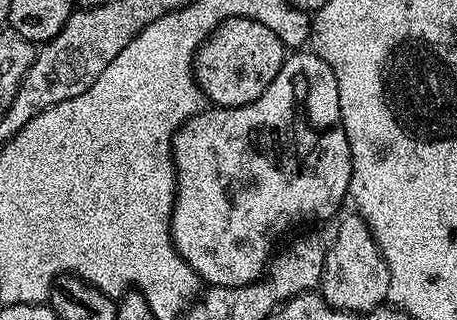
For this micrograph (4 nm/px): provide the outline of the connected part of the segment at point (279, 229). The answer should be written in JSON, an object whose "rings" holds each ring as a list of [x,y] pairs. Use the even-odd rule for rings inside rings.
{"rings":[[[313,50],[295,51],[282,61],[276,78],[256,102],[235,108],[206,106],[182,123],[170,141],[170,155],[178,183],[170,219],[176,250],[207,285],[235,288],[253,284],[262,278],[275,255],[274,243],[289,228],[337,217],[342,199],[347,199],[352,150],[342,129],[336,74]]]}

